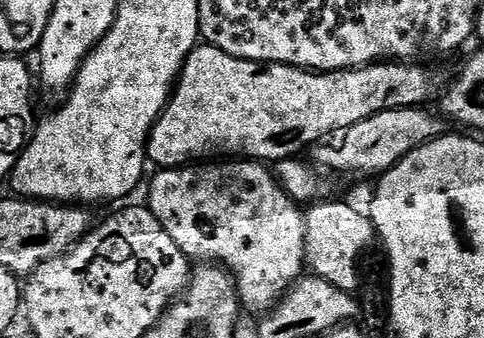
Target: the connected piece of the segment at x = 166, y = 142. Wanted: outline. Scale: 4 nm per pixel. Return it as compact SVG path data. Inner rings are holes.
M199 44L186 57L186 65L182 68L182 73L178 76L178 83L174 86L174 91L170 95L170 102L166 104L166 109L159 115L154 129L150 133L150 139L146 143L146 156L151 162L158 164L159 170L176 169L185 167L199 159L206 159L210 149L215 149L218 153L226 153L230 159L253 159L259 163L277 163L283 161L285 157L298 157L303 151L341 134L343 131L351 129L356 123L376 115L380 111L389 109L413 109L427 104L426 100L434 93L434 77L426 69L421 69L418 63L375 63L363 65L357 69L340 69L337 71L311 71L308 69L297 69L294 65L273 65L270 61L245 61L239 57L228 55L220 51L215 45Z

